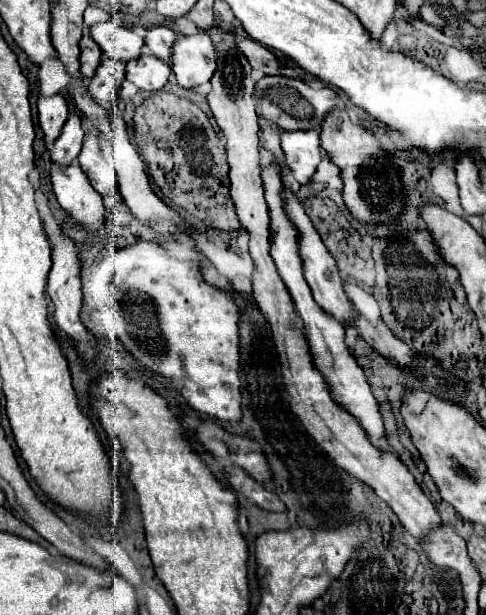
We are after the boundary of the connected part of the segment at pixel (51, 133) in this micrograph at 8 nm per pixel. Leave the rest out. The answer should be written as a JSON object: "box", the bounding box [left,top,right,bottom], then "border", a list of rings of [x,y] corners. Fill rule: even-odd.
{"box":[39,95,67,145],"border":[[[63,95],[39,97],[39,127],[45,133],[45,145],[53,145],[61,135],[61,129],[67,121],[67,99]]]}

